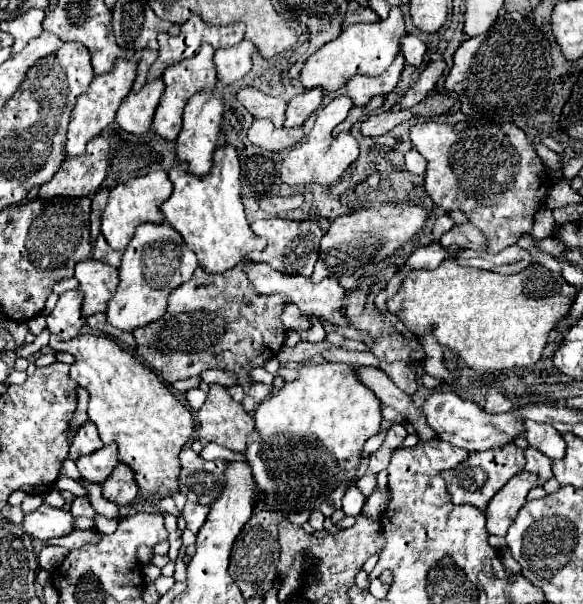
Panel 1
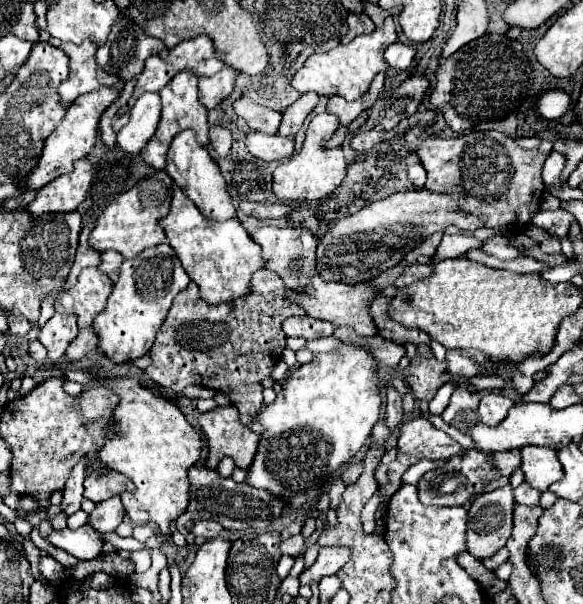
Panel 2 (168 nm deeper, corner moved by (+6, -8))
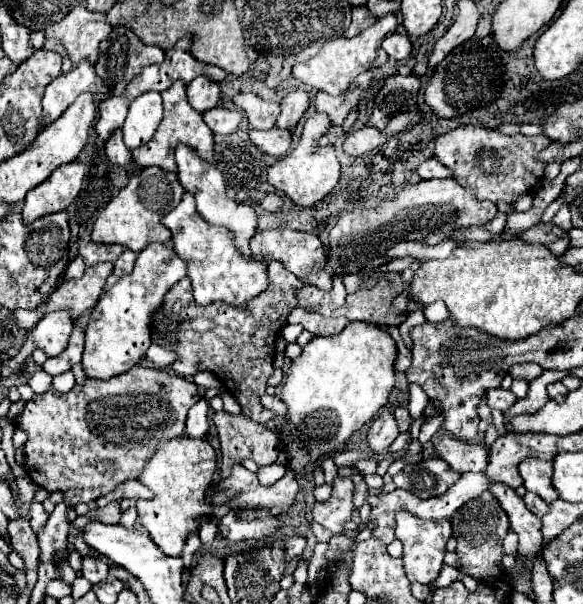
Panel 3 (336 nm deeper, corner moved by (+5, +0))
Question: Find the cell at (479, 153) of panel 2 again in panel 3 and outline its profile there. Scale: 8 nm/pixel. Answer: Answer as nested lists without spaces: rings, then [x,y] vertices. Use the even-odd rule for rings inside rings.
[[[457,127],[445,135],[441,135],[435,141],[435,157],[447,165],[455,179],[463,187],[471,187],[477,191],[477,197],[489,199],[493,203],[507,201],[513,203],[515,197],[529,193],[541,179],[545,165],[535,161],[533,155],[545,149],[551,143],[551,139],[537,135],[537,137],[525,137],[525,135],[501,135],[495,129],[485,127]]]

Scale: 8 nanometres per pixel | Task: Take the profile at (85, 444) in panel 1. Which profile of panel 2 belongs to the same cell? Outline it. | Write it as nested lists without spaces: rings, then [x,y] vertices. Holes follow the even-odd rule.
[[[82,457],[70,471],[70,477],[66,481],[66,487],[64,487],[64,499],[62,499],[62,511],[66,515],[72,515],[80,509],[80,503],[82,503],[82,483],[84,483],[84,473],[90,465],[90,459],[88,457]]]

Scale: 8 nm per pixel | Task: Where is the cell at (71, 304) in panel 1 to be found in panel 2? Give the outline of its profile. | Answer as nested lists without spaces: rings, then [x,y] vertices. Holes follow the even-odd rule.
[[[54,313],[48,319],[48,323],[40,329],[38,341],[48,349],[48,359],[52,363],[58,363],[76,335],[78,335],[78,325],[76,325],[74,313],[70,315]]]

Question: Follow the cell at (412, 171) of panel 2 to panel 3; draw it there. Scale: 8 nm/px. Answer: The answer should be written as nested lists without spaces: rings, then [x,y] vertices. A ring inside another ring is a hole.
[[[435,157],[425,161],[423,165],[419,165],[417,169],[421,179],[441,179],[441,177],[453,177],[453,171],[447,169],[443,163],[439,163]]]

